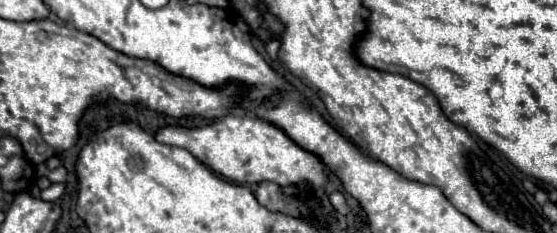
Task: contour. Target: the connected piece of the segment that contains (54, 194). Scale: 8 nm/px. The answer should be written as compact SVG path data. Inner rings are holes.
M62 183L52 184L49 188L40 192L40 198L48 202L55 202L66 193L66 185Z

